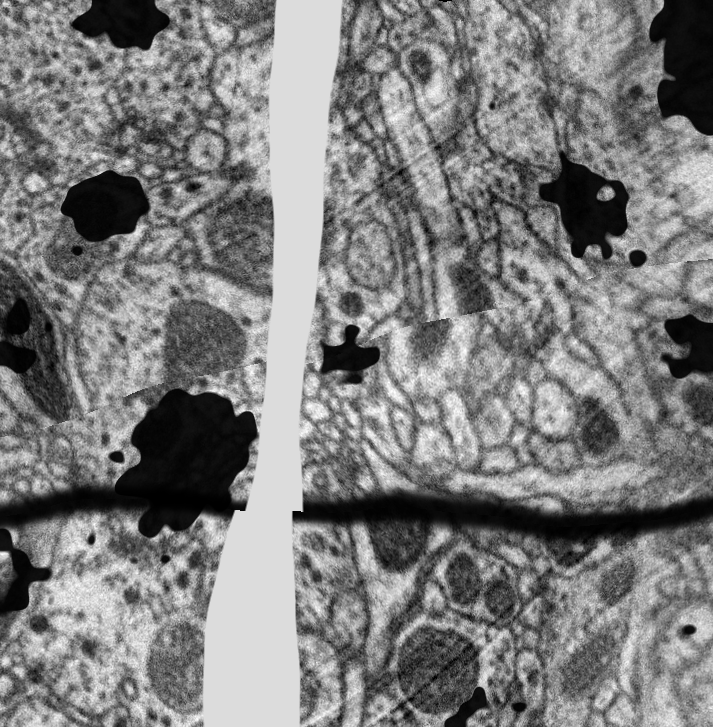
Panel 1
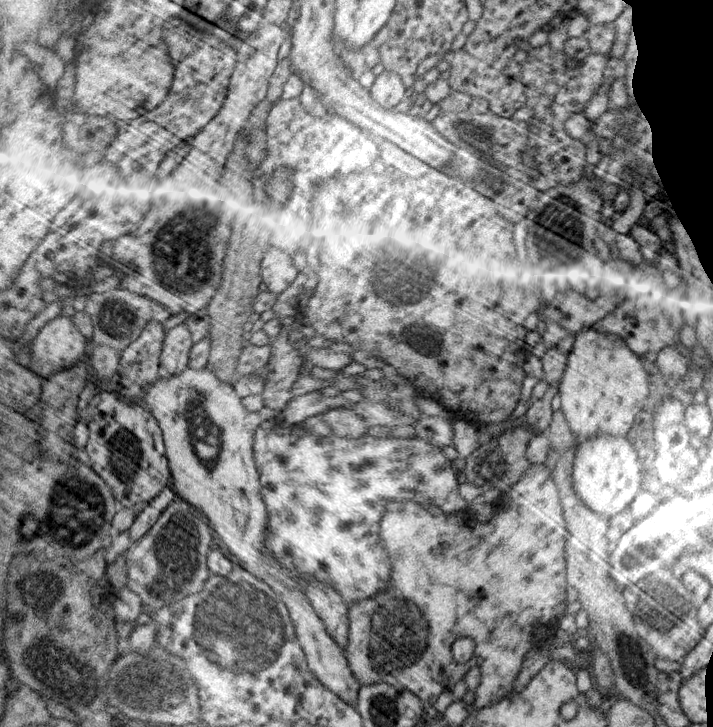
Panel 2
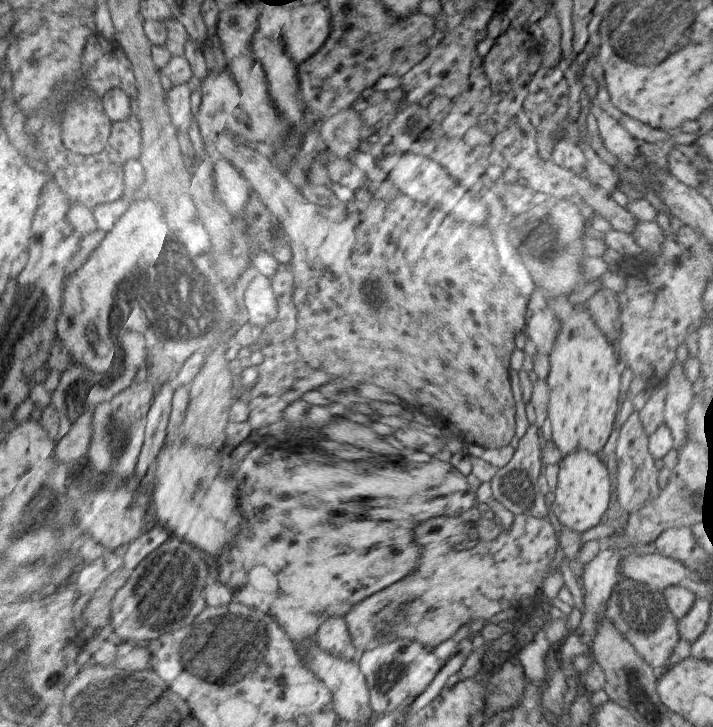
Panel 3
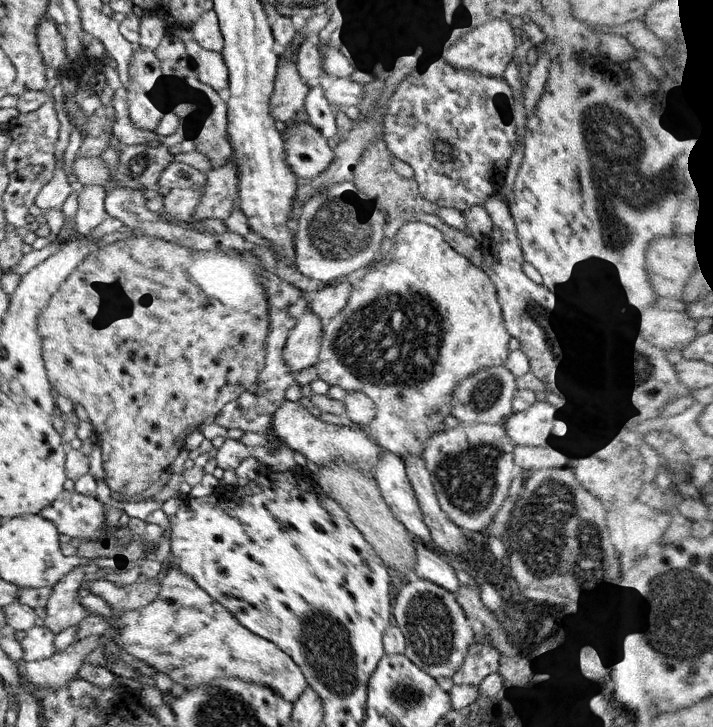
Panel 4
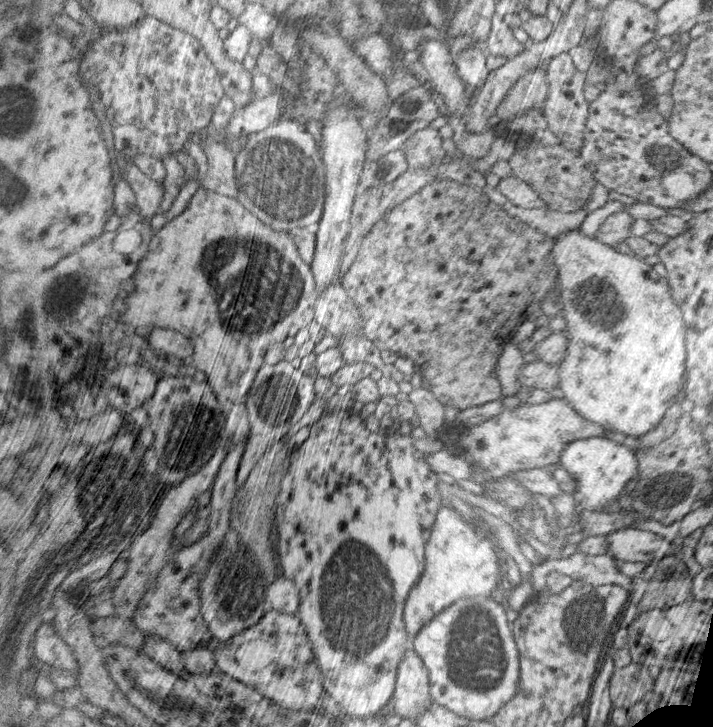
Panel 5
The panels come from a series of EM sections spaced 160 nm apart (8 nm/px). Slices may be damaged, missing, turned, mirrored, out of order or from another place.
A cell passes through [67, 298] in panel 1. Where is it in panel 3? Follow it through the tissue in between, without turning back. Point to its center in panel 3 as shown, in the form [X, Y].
[413, 132]

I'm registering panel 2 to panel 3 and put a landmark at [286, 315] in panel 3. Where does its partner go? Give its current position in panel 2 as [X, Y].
[306, 287]

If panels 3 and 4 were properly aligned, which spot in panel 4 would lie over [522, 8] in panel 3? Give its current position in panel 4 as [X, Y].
[28, 93]

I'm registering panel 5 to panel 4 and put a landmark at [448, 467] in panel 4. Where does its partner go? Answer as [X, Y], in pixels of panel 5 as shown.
[205, 404]

